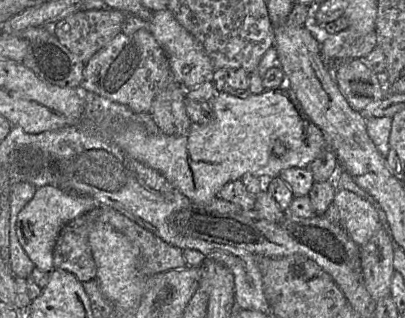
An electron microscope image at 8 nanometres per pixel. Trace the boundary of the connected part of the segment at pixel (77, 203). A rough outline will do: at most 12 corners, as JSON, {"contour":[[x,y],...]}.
{"contour":[[51,185],[16,220],[19,243],[51,272],[65,224],[99,205]]}

